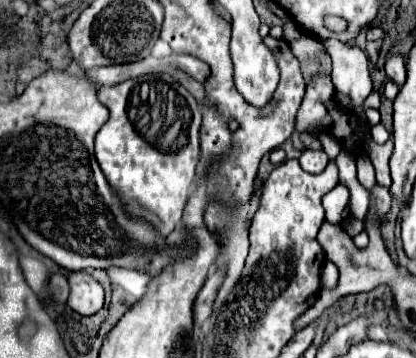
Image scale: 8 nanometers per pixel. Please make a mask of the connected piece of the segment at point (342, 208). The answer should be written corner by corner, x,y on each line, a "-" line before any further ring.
344,185
334,187
326,197
322,197
322,205
324,205
324,213
326,213
326,221
330,223
340,223
344,221
350,211
348,211
348,189

